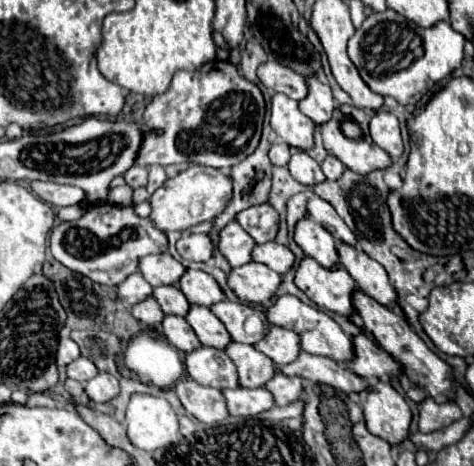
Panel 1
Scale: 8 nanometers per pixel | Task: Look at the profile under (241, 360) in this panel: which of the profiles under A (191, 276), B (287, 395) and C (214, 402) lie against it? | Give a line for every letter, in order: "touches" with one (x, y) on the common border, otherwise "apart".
A: apart
B: touches (269, 379)
C: apart

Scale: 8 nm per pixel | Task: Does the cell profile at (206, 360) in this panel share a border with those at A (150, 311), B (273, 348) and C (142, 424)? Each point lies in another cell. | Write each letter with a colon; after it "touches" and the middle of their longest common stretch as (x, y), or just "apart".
A: apart
B: apart
C: apart

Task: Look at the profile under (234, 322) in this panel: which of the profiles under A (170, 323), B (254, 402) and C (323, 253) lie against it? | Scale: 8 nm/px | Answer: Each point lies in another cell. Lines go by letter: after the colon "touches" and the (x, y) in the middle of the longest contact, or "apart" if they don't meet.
A: apart
B: apart
C: apart

